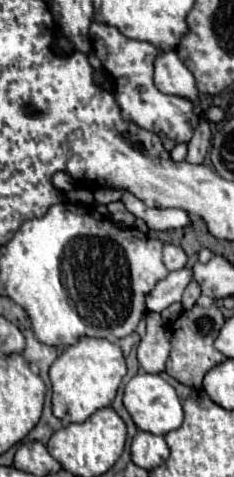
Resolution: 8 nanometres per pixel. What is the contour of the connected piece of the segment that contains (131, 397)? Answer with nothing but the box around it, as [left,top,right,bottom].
[124,372,184,436]

